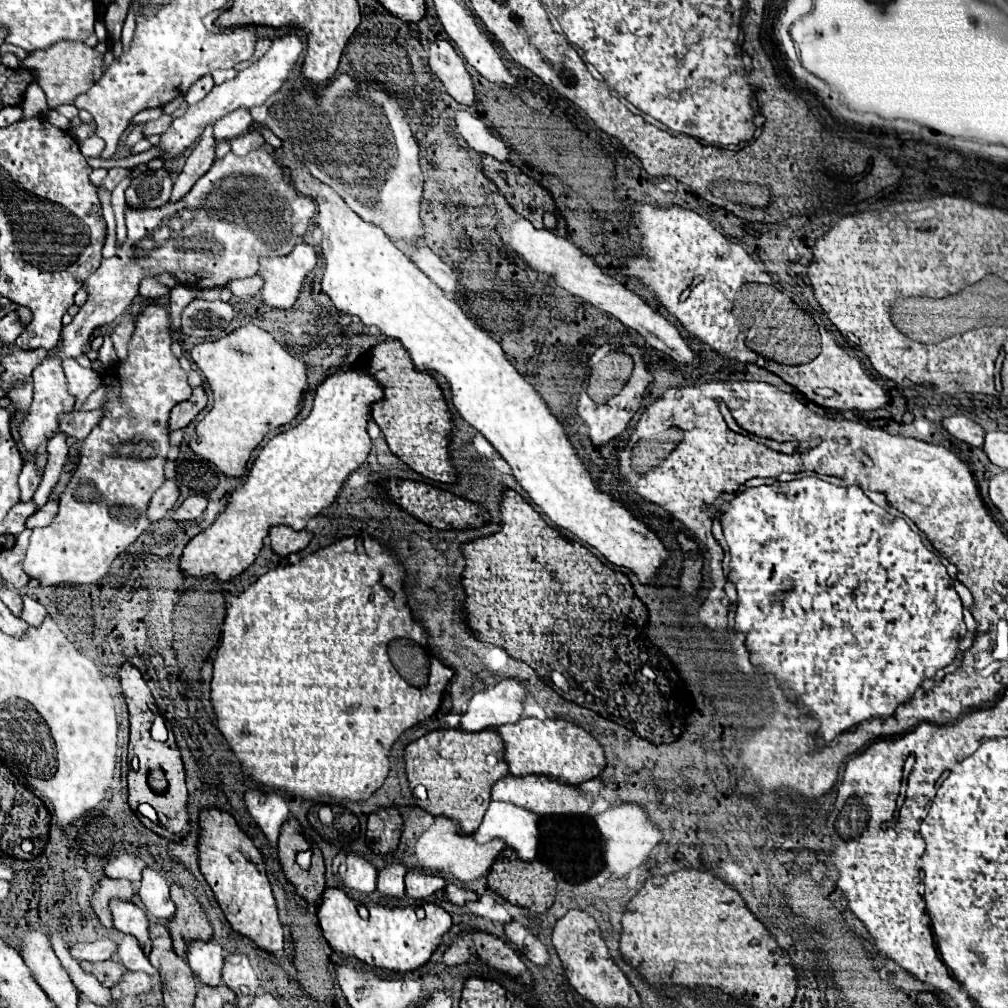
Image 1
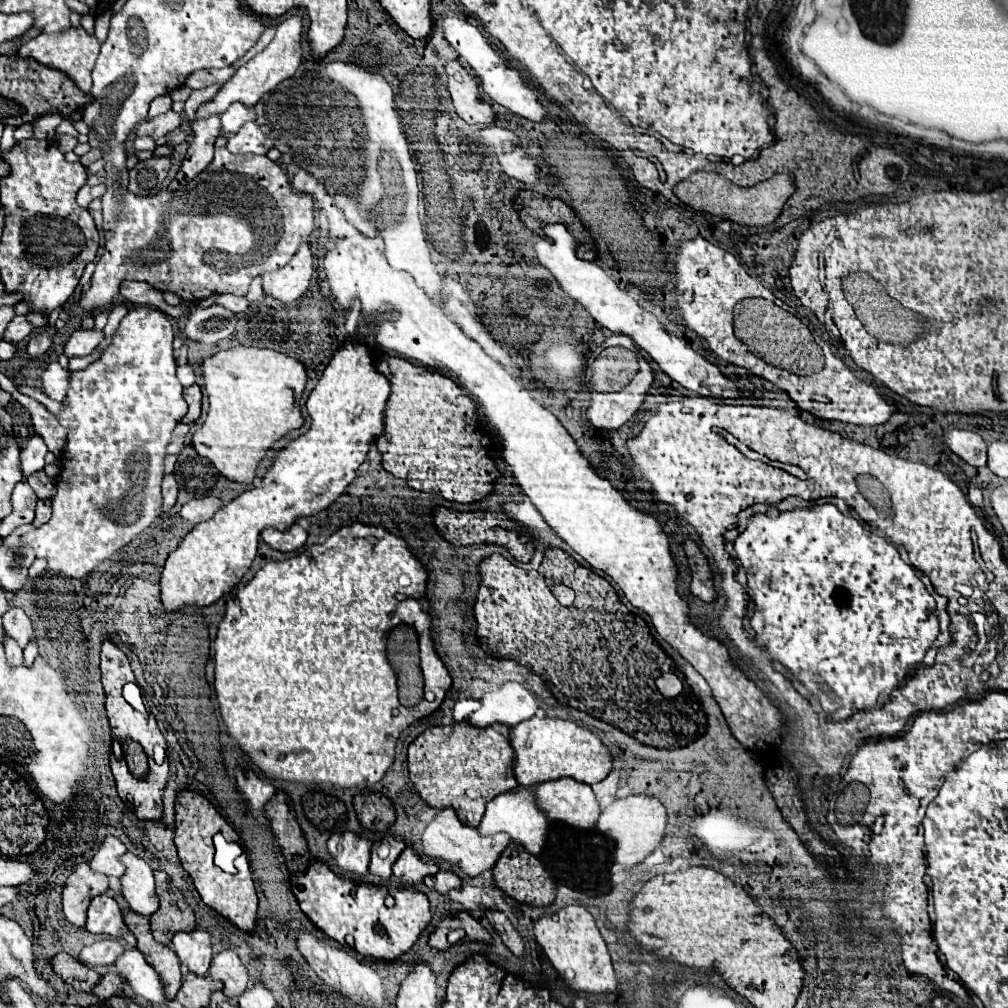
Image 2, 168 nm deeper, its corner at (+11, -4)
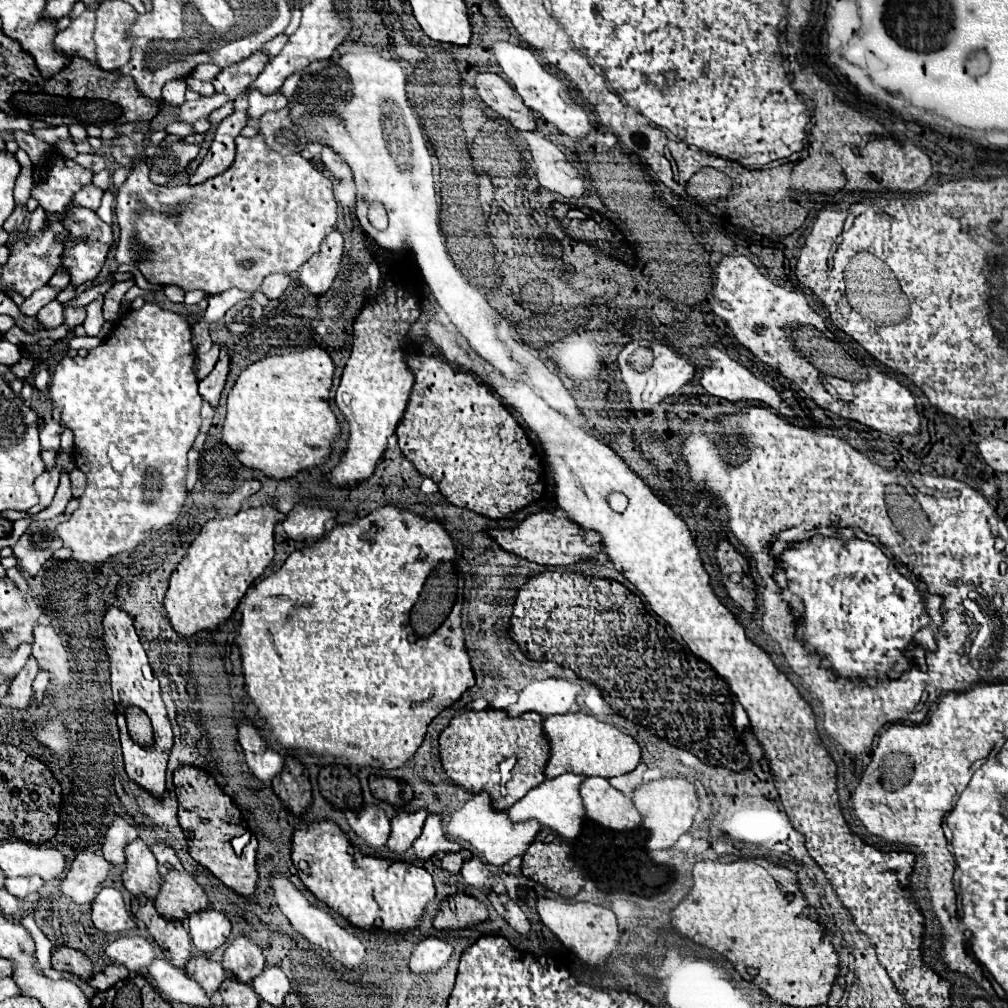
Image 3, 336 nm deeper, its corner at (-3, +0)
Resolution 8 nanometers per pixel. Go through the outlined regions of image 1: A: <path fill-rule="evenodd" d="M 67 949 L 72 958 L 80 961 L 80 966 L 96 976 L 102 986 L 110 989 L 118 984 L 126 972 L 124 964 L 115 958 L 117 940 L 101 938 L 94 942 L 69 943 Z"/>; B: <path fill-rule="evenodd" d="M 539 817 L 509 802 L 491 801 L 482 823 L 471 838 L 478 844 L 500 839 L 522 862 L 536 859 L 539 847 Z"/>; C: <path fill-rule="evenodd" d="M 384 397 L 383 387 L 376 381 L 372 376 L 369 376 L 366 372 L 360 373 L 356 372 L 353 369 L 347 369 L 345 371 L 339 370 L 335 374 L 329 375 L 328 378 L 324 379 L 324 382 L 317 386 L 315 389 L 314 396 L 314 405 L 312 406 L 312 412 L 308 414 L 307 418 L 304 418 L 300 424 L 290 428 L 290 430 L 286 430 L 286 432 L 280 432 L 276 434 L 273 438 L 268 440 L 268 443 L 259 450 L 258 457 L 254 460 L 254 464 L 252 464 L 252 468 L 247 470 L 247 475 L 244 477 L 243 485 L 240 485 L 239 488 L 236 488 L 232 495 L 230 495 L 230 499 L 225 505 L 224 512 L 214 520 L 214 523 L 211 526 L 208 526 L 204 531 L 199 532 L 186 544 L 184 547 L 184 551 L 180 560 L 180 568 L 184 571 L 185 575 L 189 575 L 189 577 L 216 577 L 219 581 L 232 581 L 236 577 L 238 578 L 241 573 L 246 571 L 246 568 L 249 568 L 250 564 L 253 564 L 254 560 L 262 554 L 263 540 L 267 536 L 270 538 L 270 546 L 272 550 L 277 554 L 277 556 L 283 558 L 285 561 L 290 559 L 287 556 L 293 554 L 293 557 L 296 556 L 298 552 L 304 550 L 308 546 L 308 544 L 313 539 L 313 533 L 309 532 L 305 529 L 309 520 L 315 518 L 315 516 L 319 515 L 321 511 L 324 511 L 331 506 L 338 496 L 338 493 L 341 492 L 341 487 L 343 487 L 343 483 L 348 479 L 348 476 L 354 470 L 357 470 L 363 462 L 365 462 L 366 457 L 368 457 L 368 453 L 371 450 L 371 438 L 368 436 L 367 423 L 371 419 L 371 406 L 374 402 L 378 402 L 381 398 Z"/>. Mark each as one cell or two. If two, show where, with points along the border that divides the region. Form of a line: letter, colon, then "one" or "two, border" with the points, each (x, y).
A: two, border (114, 958), (95, 962), (80, 961)
B: one
C: two, border (304, 529), (295, 529), (285, 524), (277, 524), (268, 530), (269, 535)

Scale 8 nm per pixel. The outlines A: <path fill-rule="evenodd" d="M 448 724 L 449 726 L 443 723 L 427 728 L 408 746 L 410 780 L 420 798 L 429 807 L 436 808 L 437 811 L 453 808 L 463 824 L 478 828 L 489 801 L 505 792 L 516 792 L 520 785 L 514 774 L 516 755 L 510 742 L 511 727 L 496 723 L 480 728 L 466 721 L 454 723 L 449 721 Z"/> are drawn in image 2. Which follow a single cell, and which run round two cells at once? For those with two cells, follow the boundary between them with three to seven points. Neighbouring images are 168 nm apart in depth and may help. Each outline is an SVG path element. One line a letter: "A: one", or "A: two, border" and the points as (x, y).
A: one

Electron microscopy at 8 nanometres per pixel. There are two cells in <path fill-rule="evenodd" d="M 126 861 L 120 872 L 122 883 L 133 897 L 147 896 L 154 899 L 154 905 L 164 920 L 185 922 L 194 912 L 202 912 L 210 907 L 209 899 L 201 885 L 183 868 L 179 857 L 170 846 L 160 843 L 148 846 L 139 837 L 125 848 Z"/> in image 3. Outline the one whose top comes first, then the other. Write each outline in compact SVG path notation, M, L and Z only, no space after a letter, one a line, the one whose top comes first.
M139 837L125 848L126 861L120 872L122 883L133 897L156 899L163 878L151 847Z
M160 843L151 847L163 878L154 905L164 920L185 922L194 912L210 907L209 899L201 885L183 868L179 857L170 846Z

